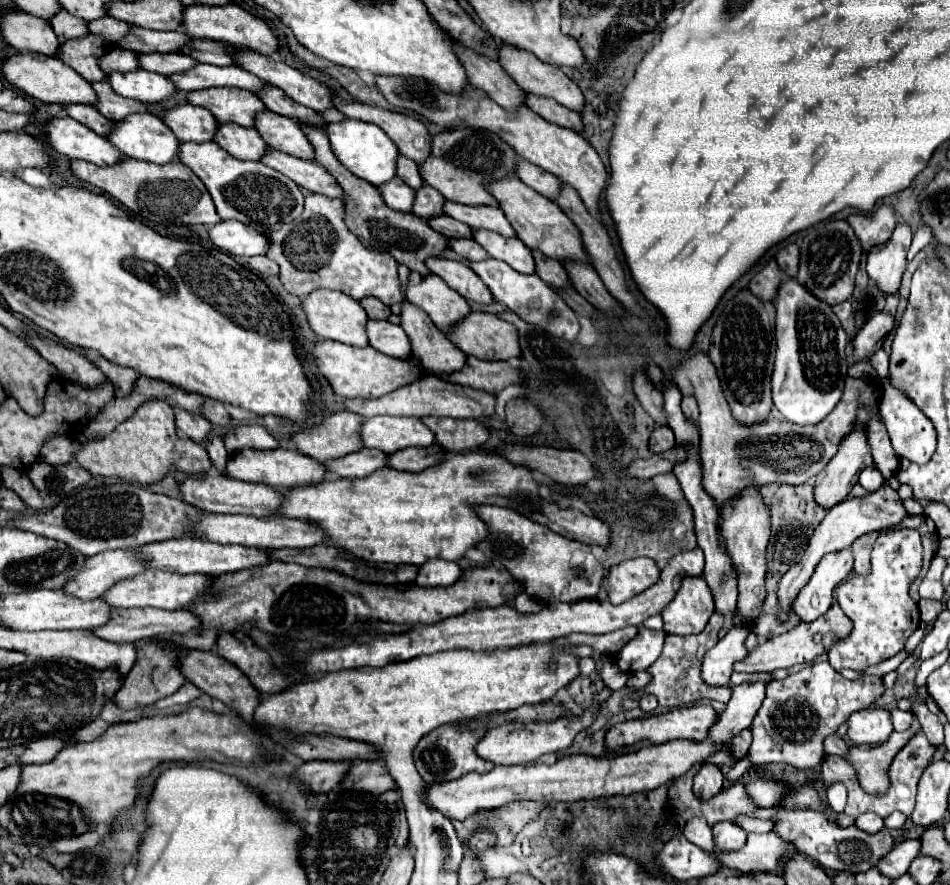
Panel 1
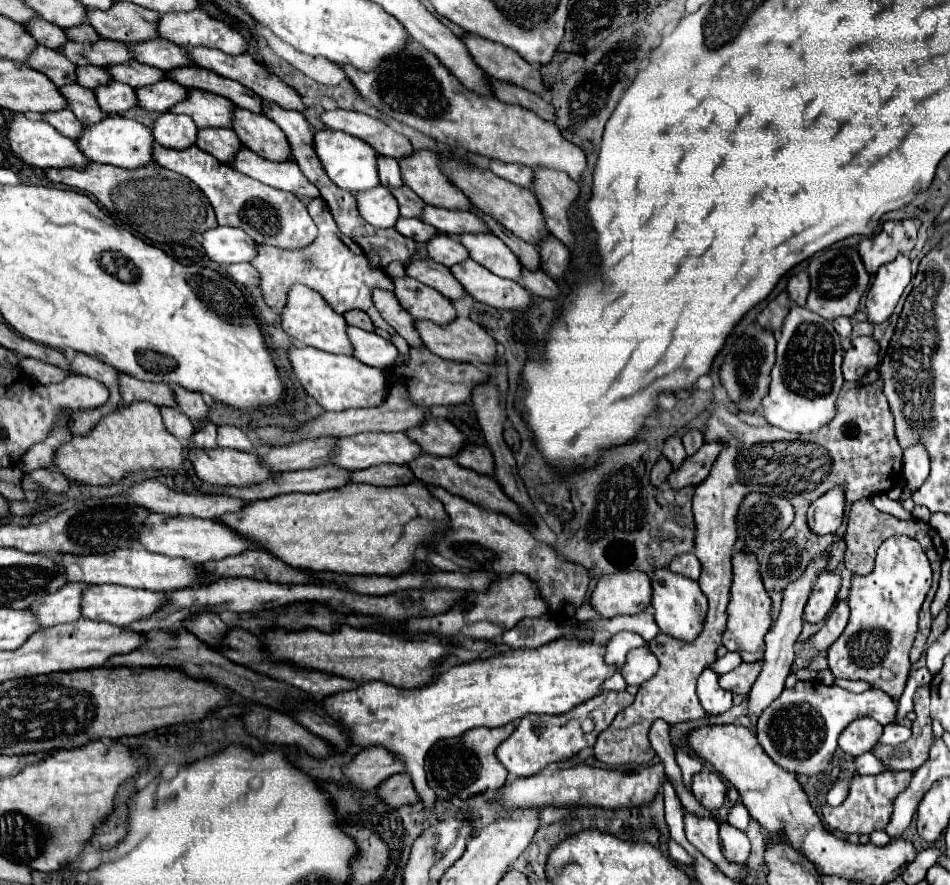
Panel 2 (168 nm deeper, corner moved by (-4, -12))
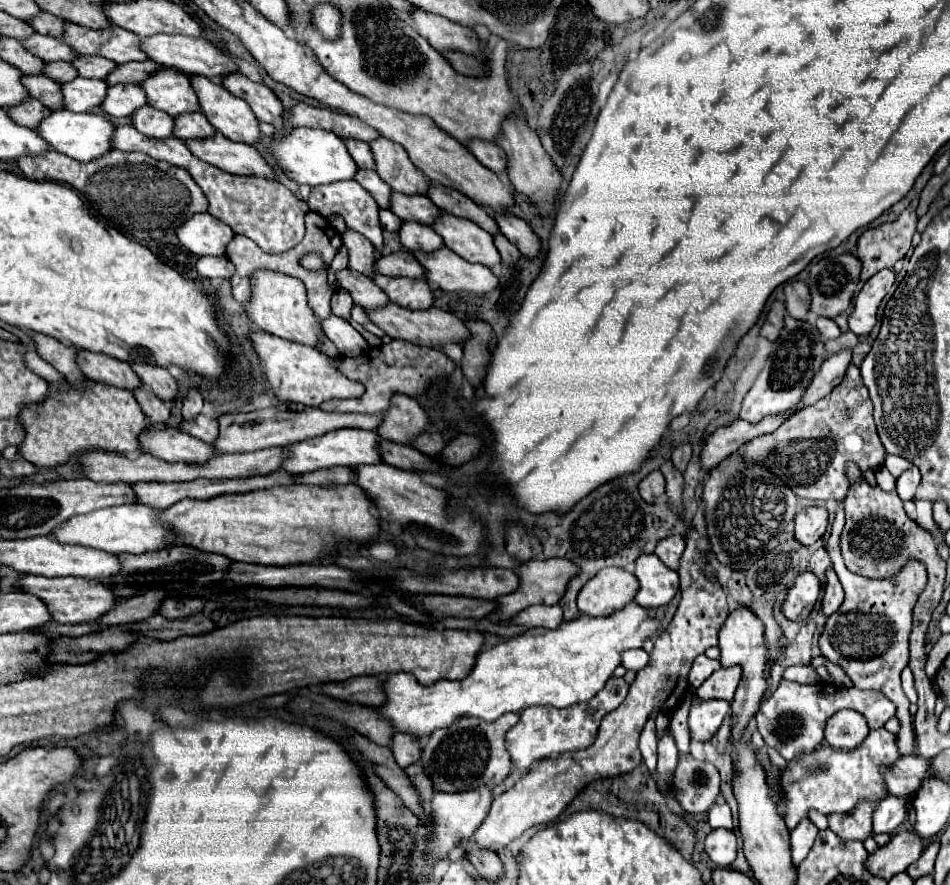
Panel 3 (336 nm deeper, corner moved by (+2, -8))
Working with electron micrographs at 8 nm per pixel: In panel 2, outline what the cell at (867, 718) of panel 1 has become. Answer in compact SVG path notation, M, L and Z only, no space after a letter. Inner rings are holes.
M858 718L854 722L850 722L846 726L846 730L840 734L838 746L850 754L850 756L860 756L864 752L870 752L882 734L884 726L880 726L876 720L872 718Z

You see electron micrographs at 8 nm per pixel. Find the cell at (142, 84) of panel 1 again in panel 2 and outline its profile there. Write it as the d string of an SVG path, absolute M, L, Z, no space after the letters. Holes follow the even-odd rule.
M122 82L98 86L94 92L100 108L108 114L120 114L130 108L136 108L136 90L132 86L124 86Z

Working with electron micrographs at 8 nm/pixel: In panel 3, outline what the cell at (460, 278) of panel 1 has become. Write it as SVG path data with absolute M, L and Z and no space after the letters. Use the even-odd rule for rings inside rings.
M398 250L388 256L380 256L374 262L374 272L382 276L406 276L406 278L424 278L422 266L414 262L416 258L408 250Z

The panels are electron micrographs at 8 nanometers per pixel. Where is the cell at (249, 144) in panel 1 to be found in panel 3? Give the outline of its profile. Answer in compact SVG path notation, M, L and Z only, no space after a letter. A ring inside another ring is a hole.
M194 112L194 114L180 114L178 118L174 118L174 136L182 138L182 140L190 140L190 138L208 138L212 136L216 130L214 126L206 120L206 116L202 112Z

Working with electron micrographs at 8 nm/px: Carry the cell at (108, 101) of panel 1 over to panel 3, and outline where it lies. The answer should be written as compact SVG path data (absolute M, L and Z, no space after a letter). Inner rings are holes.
M24 74L22 84L26 86L30 98L38 98L50 110L62 110L62 94L60 94L58 82L44 78L40 74L36 74L36 76Z

